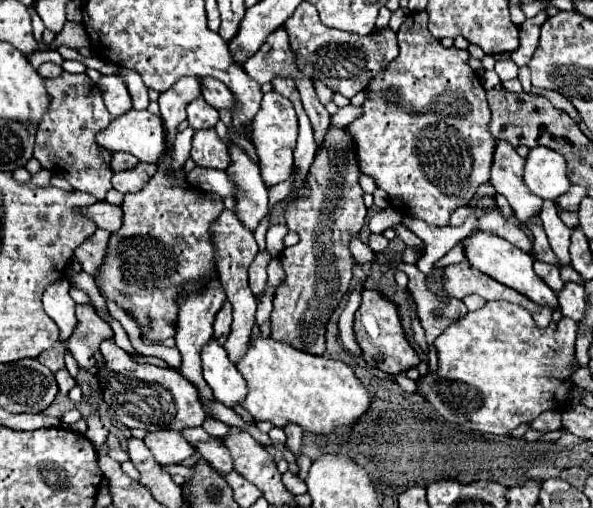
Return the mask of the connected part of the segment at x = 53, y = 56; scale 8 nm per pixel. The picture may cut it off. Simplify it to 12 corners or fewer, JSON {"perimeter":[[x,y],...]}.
{"perimeter":[[35,51],[26,57],[36,70],[45,62],[64,63],[58,51]]}

